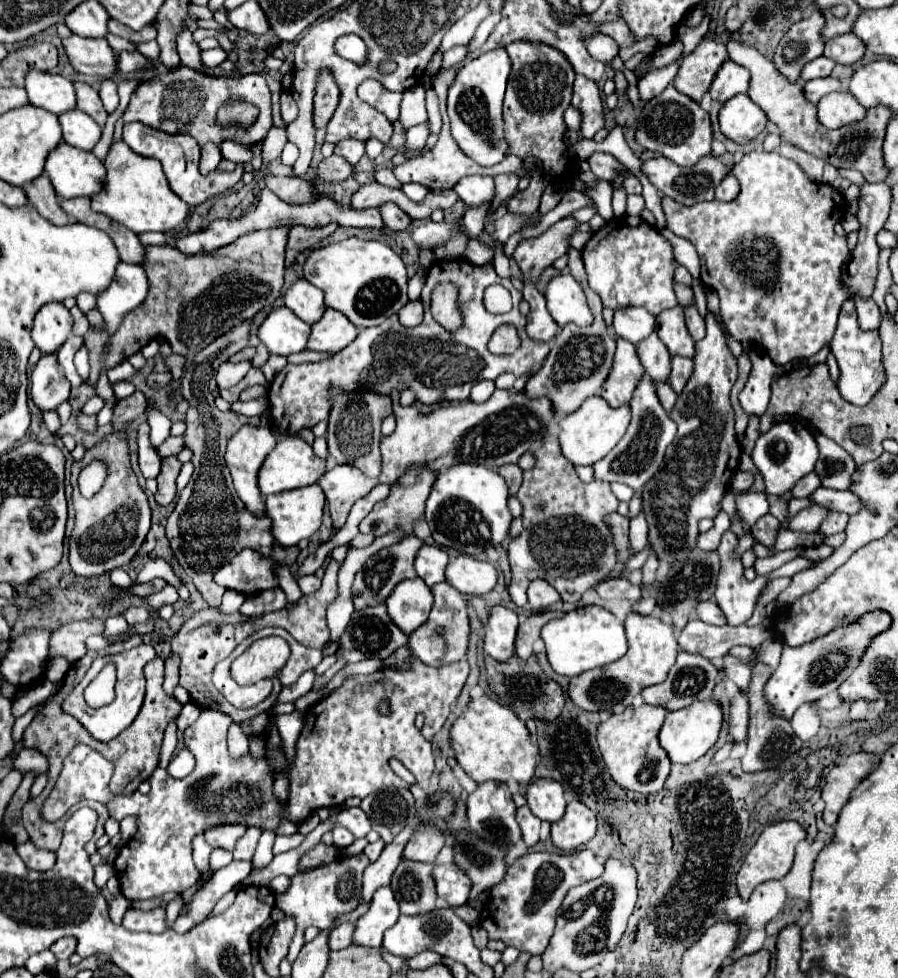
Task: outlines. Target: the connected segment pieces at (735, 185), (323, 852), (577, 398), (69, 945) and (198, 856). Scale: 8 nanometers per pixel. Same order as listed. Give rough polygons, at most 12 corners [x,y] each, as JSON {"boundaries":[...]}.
{"boundaries":[[[733,174],[723,178],[715,198],[729,202],[739,194],[739,182]],[[319,842],[299,860],[299,872],[337,856],[335,846]],[[581,252],[567,266],[595,320],[567,324],[525,384],[559,418],[599,394],[615,354],[601,298],[587,286]],[[61,938],[49,950],[57,960],[75,952],[75,938]],[[203,836],[193,840],[193,860],[201,878],[209,874],[211,846]]]}

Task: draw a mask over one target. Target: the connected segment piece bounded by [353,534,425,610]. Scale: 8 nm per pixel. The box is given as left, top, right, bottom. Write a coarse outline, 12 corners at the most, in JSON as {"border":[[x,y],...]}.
{"border":[[409,534],[379,550],[357,572],[357,610],[387,600],[415,578],[413,560],[425,542]]}

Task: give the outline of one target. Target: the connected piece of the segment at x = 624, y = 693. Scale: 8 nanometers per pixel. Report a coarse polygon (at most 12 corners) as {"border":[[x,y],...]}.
{"border":[[629,612],[629,650],[571,680],[581,710],[629,706],[677,658],[673,628]]}

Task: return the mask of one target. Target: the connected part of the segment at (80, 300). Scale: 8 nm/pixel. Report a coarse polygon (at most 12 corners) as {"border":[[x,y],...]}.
{"border":[[93,294],[77,296],[77,306],[83,314],[97,306]]}

